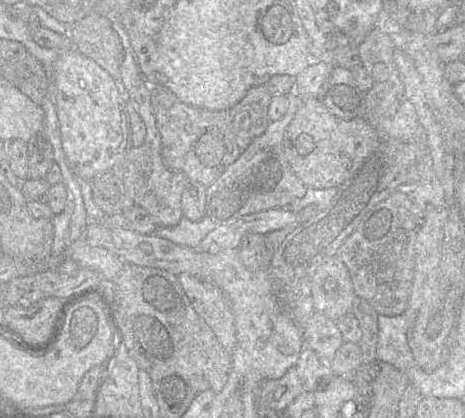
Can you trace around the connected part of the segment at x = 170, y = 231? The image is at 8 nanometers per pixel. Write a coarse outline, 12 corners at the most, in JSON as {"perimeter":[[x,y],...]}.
{"perimeter":[[183,216],[175,226],[158,227],[154,235],[197,249],[217,226],[208,216]]}

